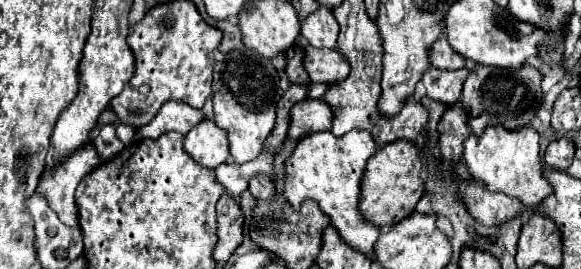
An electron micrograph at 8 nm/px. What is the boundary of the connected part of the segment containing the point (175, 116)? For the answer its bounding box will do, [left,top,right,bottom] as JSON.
[135,99,203,139]

